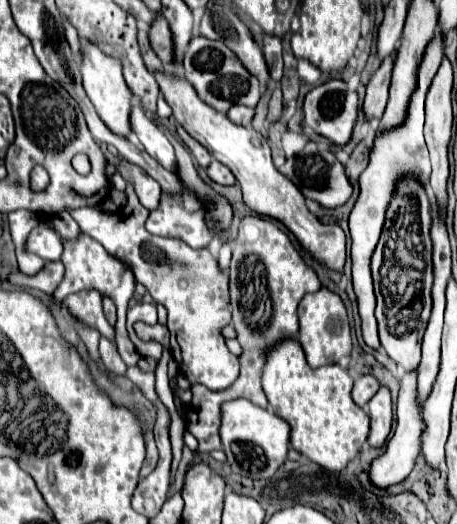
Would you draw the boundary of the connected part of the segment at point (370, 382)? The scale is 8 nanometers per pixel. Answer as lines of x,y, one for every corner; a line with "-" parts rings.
361,376
353,386
353,402
359,408
365,408
367,402
377,394
377,388
379,388
379,382
373,376

